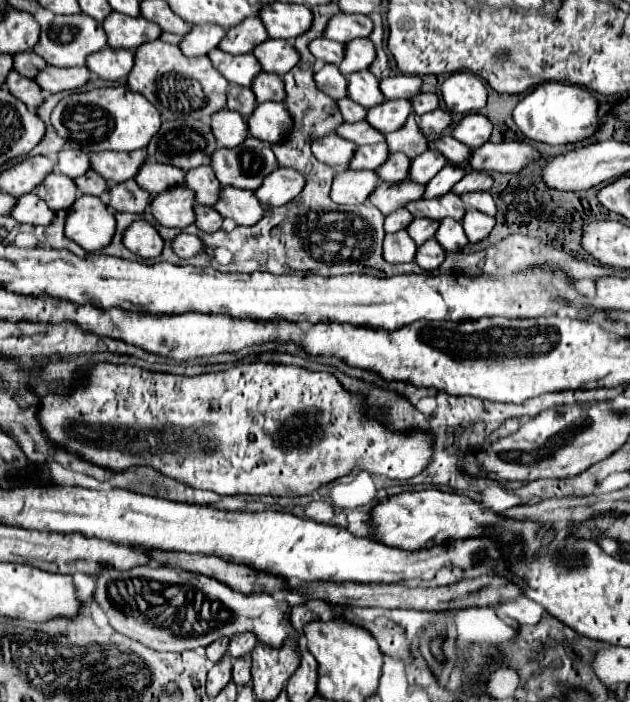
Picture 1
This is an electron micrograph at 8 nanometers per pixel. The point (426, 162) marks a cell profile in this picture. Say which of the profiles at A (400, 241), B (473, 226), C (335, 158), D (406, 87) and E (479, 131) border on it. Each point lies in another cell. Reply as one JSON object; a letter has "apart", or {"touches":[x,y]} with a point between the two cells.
{"A":"apart","B":"apart","C":"apart","D":"apart","E":"apart"}

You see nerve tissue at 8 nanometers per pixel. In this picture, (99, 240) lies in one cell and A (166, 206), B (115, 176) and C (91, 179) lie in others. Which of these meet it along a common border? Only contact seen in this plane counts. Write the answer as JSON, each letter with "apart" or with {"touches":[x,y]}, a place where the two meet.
{"A":"apart","B":"apart","C":{"touches":[92,195]}}

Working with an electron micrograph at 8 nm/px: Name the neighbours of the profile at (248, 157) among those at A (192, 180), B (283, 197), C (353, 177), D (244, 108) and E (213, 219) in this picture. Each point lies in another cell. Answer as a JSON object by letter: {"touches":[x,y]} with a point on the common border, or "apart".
{"A":{"touches":[215,176]},"B":{"touches":[266,177]},"C":"apart","D":"apart","E":"apart"}

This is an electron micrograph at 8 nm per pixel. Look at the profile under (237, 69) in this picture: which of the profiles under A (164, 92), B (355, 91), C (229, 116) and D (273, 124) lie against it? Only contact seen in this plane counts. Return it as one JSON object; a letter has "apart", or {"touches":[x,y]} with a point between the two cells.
{"A":{"touches":[218,70]},"B":"apart","C":"apart","D":"apart"}

